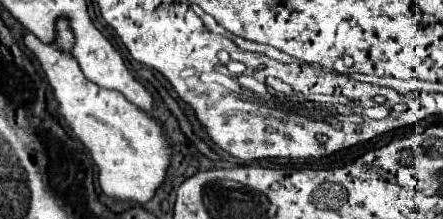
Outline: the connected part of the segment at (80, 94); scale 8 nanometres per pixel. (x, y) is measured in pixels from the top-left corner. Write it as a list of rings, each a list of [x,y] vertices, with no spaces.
[[[64,19],[58,23],[56,45],[46,45],[32,33],[24,31],[26,47],[38,57],[44,73],[54,89],[58,111],[72,127],[74,135],[90,149],[100,169],[100,187],[108,197],[146,203],[166,177],[170,165],[170,145],[162,135],[162,125],[132,105],[124,95],[112,89],[100,89],[80,71],[68,47],[72,47],[72,31]]]

